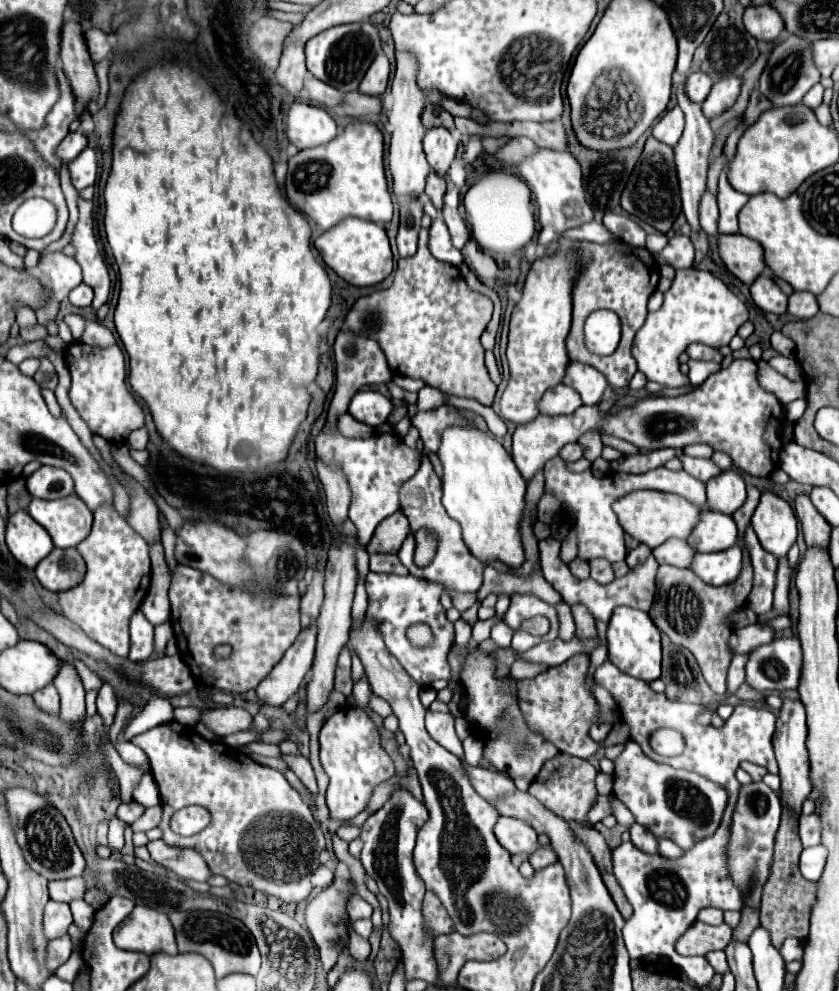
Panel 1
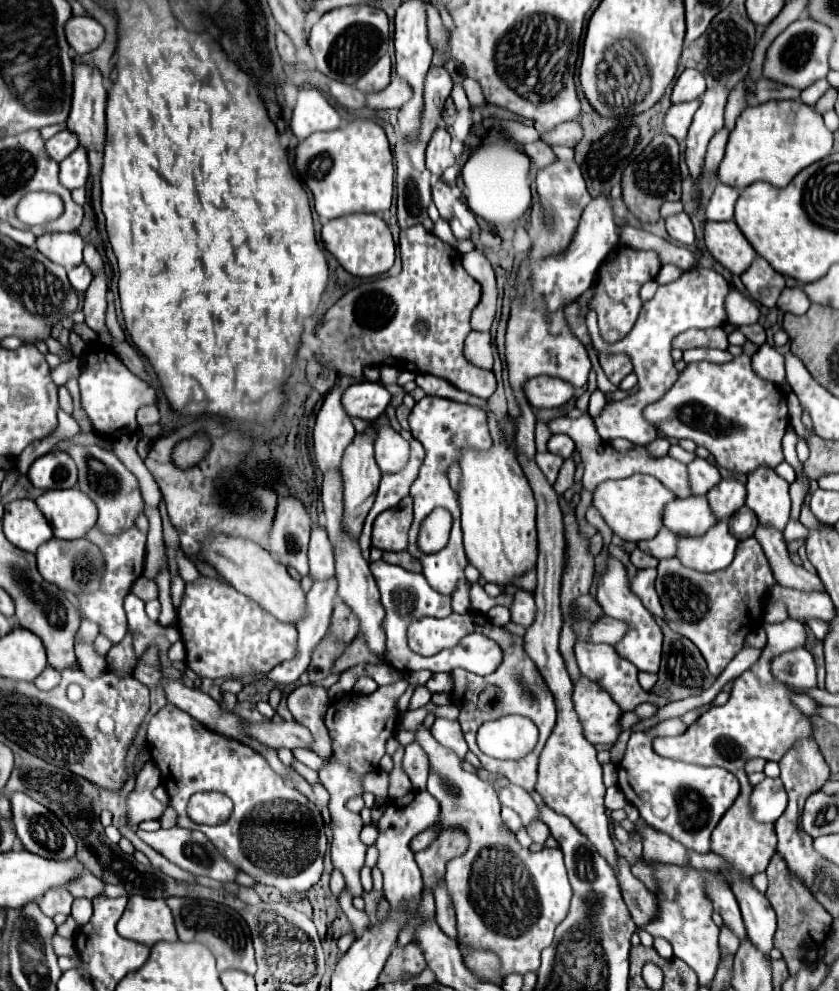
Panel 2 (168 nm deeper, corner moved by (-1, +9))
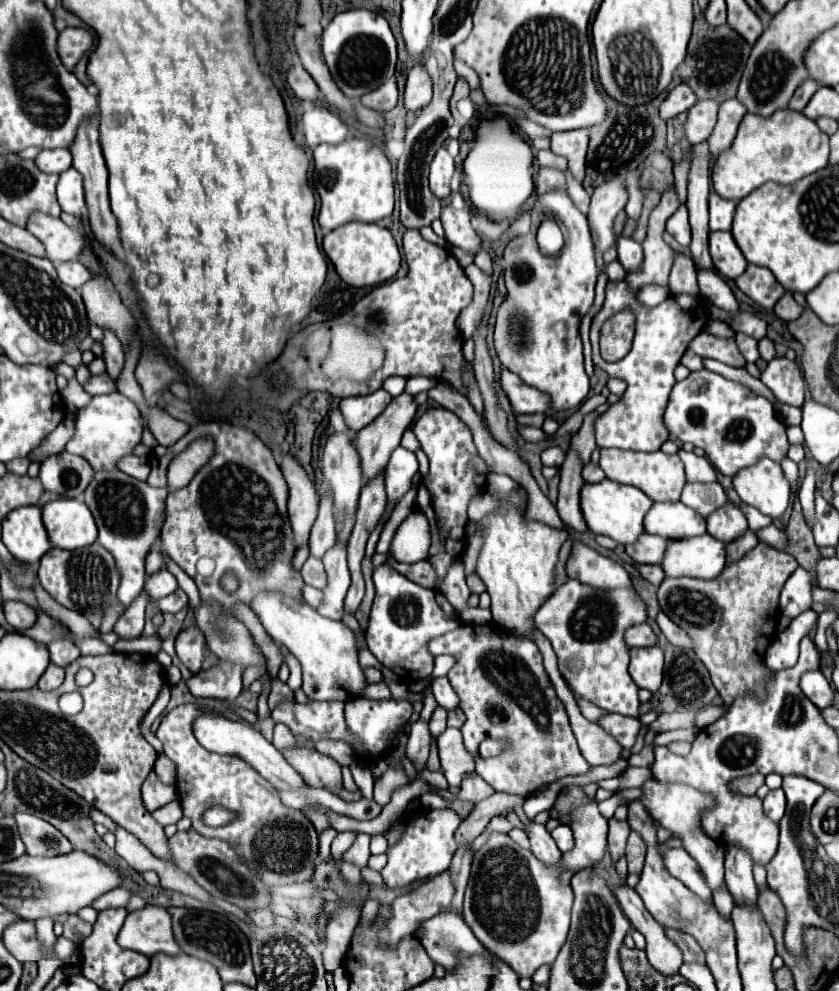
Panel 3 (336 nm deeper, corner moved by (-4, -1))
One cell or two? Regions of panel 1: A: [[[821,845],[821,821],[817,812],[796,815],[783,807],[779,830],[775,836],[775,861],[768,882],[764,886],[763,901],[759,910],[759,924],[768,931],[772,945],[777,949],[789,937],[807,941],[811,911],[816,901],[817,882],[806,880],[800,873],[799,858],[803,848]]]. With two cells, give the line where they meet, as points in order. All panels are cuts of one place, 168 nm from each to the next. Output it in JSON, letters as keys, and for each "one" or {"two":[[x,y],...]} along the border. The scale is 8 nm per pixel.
{"A":{"two":[[799,815],[798,836],[803,847]]}}

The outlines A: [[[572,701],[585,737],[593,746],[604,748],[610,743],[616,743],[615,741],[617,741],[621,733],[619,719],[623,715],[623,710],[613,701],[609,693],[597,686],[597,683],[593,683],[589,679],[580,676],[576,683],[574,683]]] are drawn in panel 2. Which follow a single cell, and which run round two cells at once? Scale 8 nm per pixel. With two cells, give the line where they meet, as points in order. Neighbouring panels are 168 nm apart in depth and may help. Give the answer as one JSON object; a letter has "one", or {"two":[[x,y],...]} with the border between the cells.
{"A":"one"}

